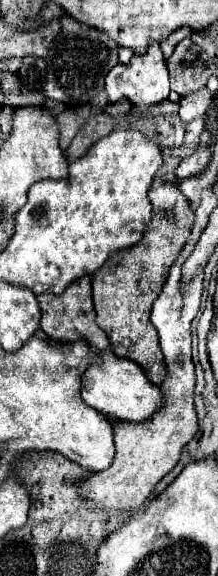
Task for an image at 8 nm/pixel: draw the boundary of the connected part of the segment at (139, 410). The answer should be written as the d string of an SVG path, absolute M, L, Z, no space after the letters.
M104 351L94 359L94 363L88 365L82 375L82 399L88 407L94 407L114 421L140 423L150 419L150 415L160 407L162 393L158 385L152 385L146 379L140 365L130 359L120 359L112 351Z

